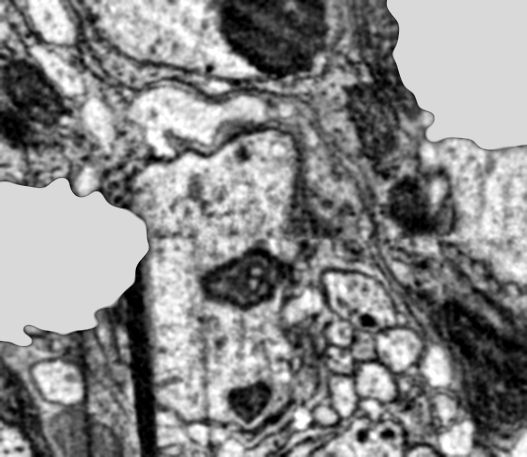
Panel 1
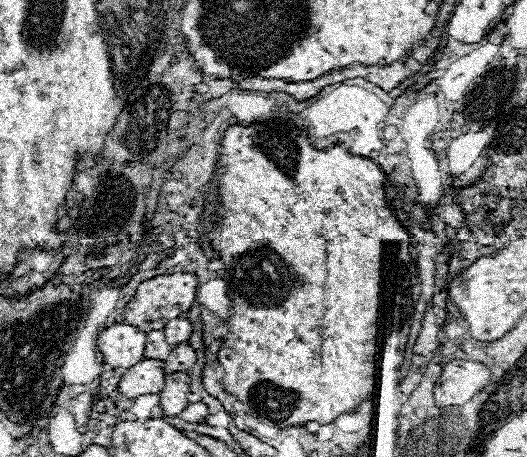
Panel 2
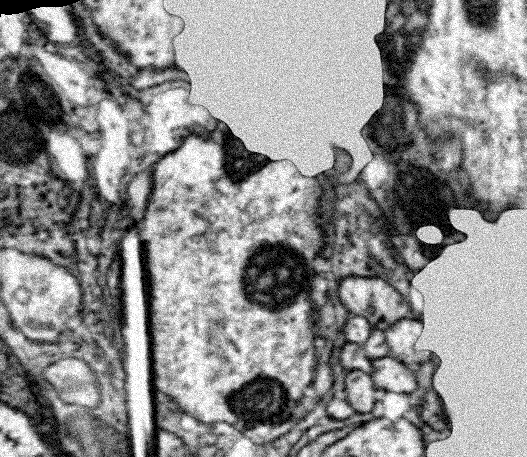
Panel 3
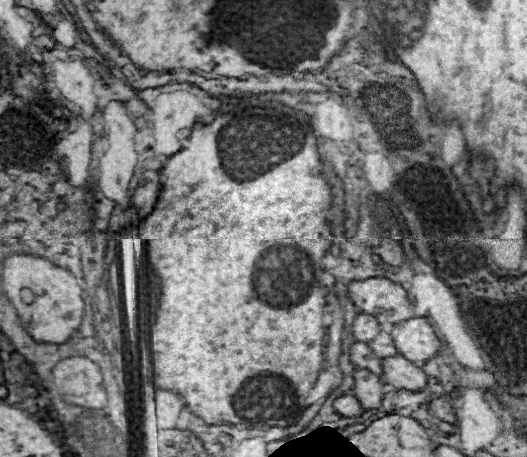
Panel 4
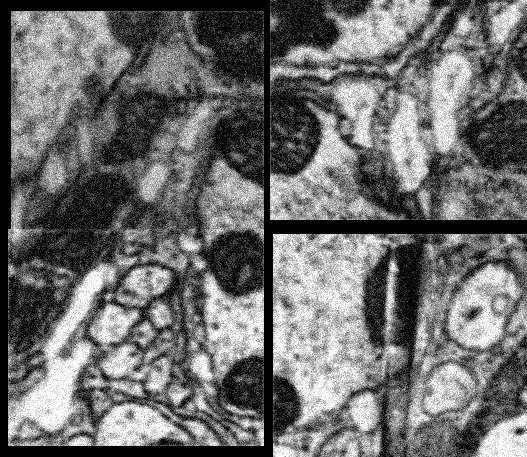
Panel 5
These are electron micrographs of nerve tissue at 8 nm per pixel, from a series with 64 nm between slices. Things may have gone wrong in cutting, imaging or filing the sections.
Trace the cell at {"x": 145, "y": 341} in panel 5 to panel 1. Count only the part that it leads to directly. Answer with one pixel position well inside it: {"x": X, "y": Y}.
{"x": 363, "y": 349}

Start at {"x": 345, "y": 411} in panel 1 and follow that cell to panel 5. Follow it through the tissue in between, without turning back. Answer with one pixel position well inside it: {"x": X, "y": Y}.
{"x": 160, "y": 374}

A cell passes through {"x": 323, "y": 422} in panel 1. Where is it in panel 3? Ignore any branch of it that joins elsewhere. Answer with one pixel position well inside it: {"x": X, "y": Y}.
{"x": 338, "y": 409}

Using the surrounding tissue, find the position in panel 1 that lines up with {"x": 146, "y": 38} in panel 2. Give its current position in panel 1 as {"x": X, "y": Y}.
{"x": 380, "y": 38}

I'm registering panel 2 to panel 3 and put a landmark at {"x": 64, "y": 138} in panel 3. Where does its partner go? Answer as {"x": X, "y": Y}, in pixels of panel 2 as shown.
{"x": 462, "y": 138}

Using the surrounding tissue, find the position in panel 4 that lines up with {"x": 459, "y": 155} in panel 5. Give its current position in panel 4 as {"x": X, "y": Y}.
{"x": 73, "y": 164}

